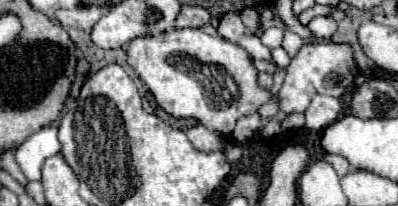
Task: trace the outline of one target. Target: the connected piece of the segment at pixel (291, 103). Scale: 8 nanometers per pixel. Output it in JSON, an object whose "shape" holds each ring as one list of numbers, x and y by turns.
{"shape":[[308,43,304,45,290,61,290,73,286,73,286,81,280,89,280,109,284,113,304,113,310,105,312,97,322,93,340,99,350,87,356,75,352,75,354,47,350,43]]}

